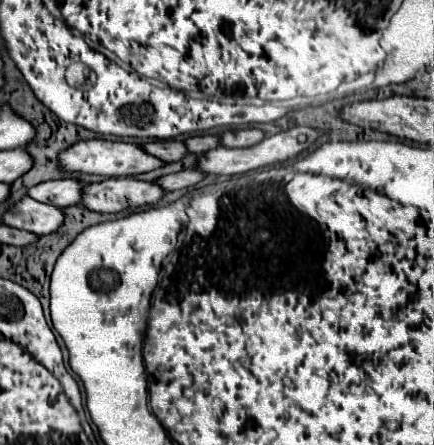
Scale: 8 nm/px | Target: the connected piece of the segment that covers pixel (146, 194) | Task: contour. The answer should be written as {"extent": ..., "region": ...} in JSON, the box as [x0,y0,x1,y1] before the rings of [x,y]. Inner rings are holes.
{"extent":[81,178,165,212],"region":[[[109,178],[89,184],[81,204],[95,212],[121,212],[127,208],[155,204],[165,190],[157,182],[143,182],[135,178]]]}

